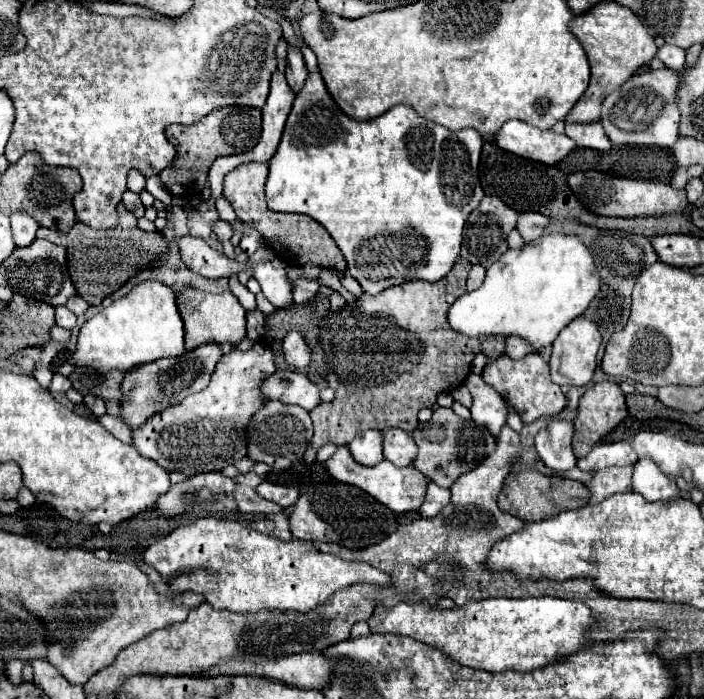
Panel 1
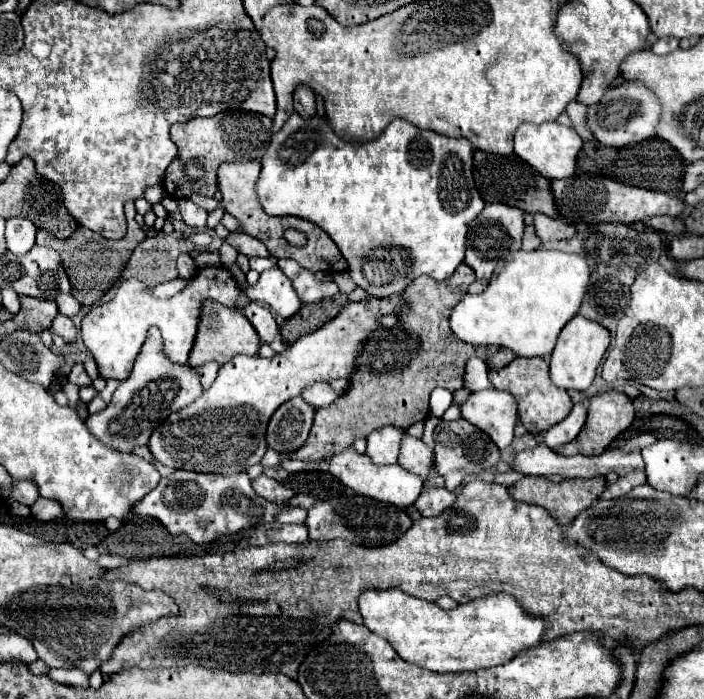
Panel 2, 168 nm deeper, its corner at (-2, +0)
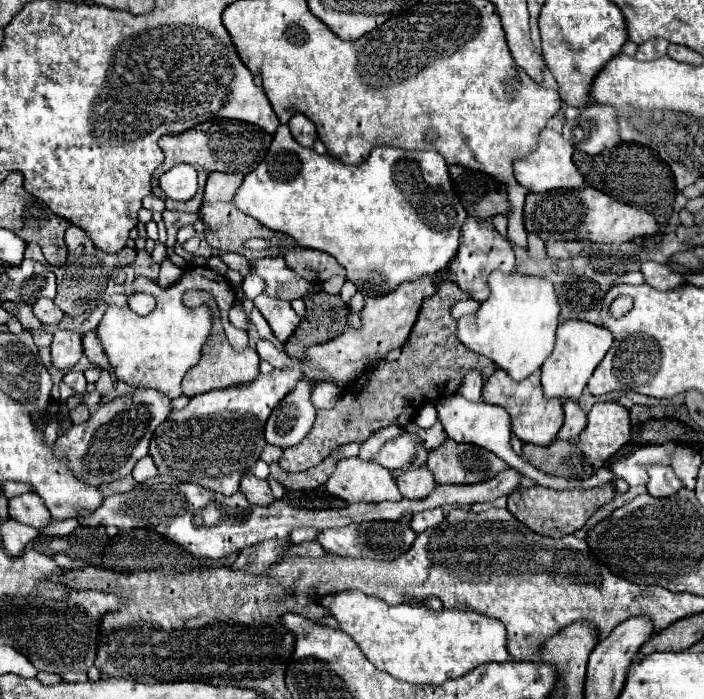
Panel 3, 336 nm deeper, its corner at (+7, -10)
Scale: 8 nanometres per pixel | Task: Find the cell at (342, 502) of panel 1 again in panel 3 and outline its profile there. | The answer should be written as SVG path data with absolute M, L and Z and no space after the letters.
M372 521L372 523L352 523L336 529L324 529L318 533L316 541L322 545L322 549L330 555L342 555L342 557L370 557L380 561L392 561L400 557L416 539L416 533L398 523L398 521Z

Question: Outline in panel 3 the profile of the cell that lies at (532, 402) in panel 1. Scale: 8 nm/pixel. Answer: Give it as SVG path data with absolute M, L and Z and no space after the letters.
M496 369L488 381L484 383L482 397L488 403L500 405L508 411L512 419L512 433L522 441L522 443L532 443L532 445L550 445L556 439L556 433L562 427L564 413L562 413L562 401L554 399L548 401L542 395L542 385L540 385L540 373L532 373L524 381L514 381L504 369Z

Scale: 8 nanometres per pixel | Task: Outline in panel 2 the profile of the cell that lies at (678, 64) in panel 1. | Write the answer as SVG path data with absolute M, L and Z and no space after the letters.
M663 37L663 39L657 39L657 43L651 47L651 51L657 55L667 55L667 53L675 51L677 47L679 47L677 37Z

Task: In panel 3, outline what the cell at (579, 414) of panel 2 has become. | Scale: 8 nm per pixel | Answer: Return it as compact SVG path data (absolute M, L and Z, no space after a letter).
M568 399L564 403L564 425L562 429L558 431L558 439L572 439L576 435L580 435L580 431L586 427L586 413L580 409L580 405L572 399Z

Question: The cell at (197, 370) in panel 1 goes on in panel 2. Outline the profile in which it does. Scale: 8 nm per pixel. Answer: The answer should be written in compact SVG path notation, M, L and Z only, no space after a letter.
M149 331L149 337L141 353L137 355L129 379L119 383L107 409L87 417L87 429L105 447L111 447L121 453L133 453L135 447L149 443L151 433L165 421L165 417L193 403L203 393L199 373L189 365L177 365L169 361L169 357L165 357L165 353L161 351L161 335L157 331Z

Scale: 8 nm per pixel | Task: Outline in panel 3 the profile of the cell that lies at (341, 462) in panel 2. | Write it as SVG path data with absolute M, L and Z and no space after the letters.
M358 457L342 459L326 481L326 489L348 503L380 503L402 499L390 471Z

